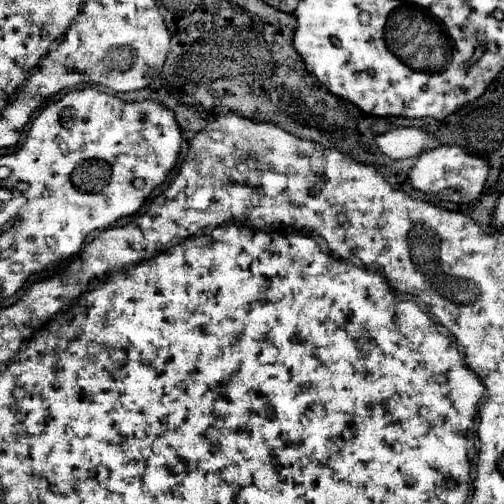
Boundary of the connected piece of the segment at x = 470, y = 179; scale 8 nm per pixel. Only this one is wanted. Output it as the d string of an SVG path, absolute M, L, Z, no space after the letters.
M442 144L438 148L418 156L418 164L410 172L410 182L416 190L420 190L424 194L434 194L434 198L444 194L444 200L448 200L448 202L466 204L466 202L476 200L482 194L486 178L488 178L488 170L490 170L490 166L486 160L468 154L460 146Z

